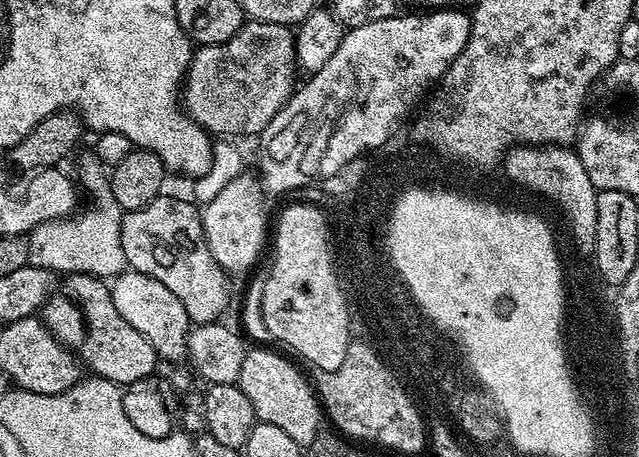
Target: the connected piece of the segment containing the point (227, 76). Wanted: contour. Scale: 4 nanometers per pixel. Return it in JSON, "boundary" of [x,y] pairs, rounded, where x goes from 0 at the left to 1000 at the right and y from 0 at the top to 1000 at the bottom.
{"boundary":[[[390,44],[354,94],[315,98],[302,114],[300,133],[285,188],[285,230],[296,256],[300,256],[326,284],[338,291],[412,291],[415,278],[435,252],[435,243],[465,193],[463,85],[459,66],[449,55],[421,46]]]}

